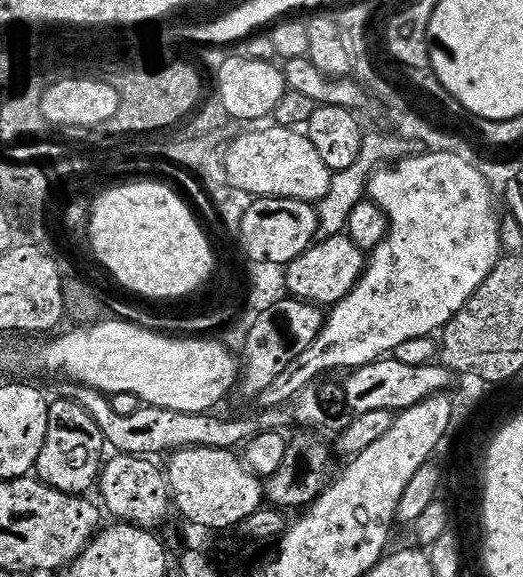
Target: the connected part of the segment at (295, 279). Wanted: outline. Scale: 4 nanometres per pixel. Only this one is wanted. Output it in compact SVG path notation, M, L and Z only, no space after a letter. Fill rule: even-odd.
M347 234L330 235L312 244L308 251L290 263L287 268L288 295L302 302L331 309L341 303L364 277L365 252L360 250Z

